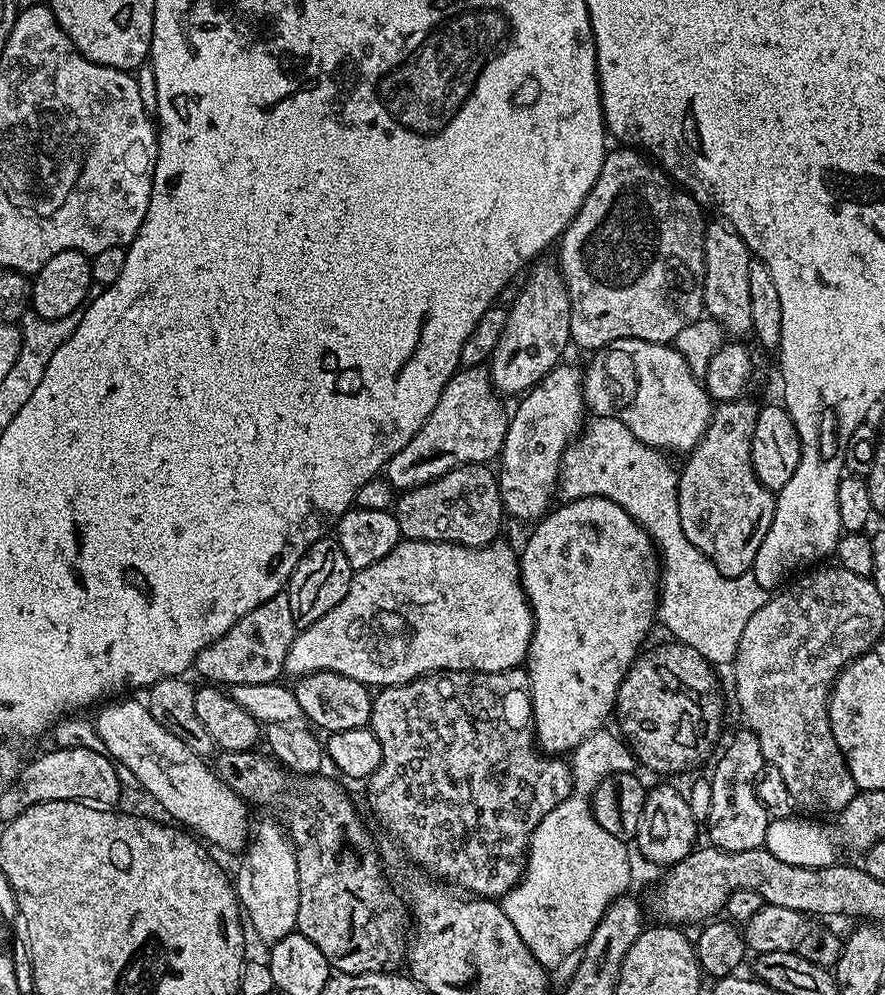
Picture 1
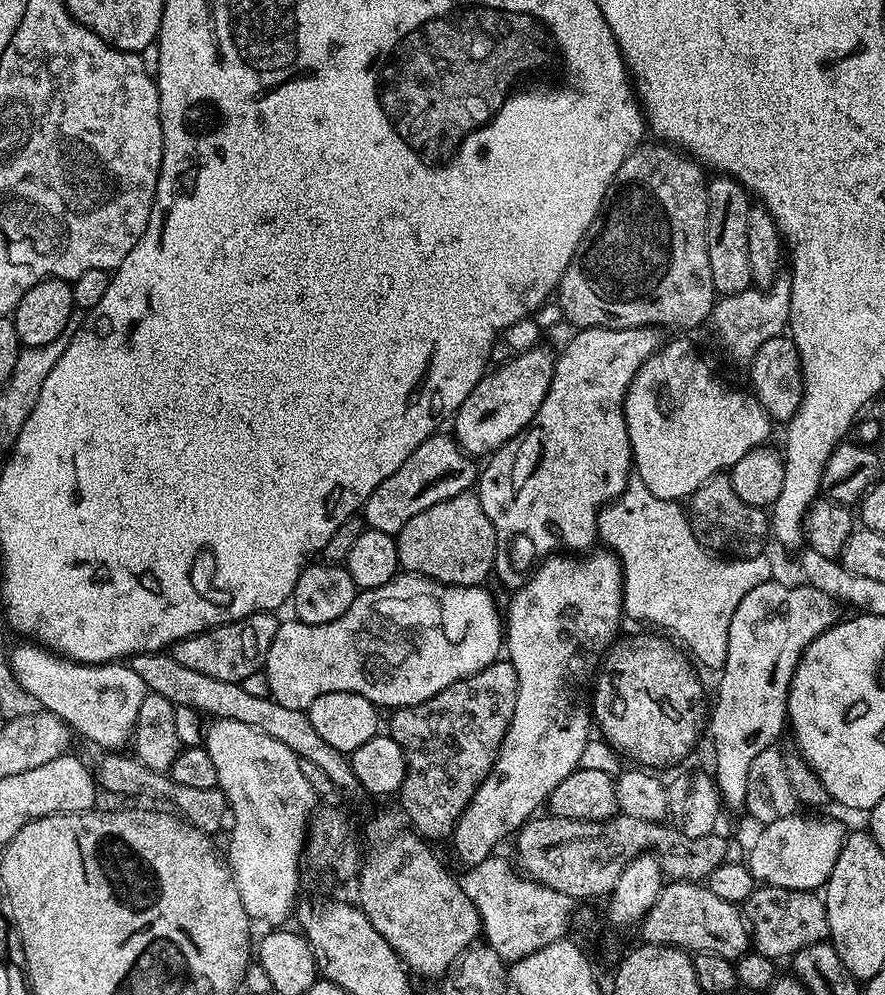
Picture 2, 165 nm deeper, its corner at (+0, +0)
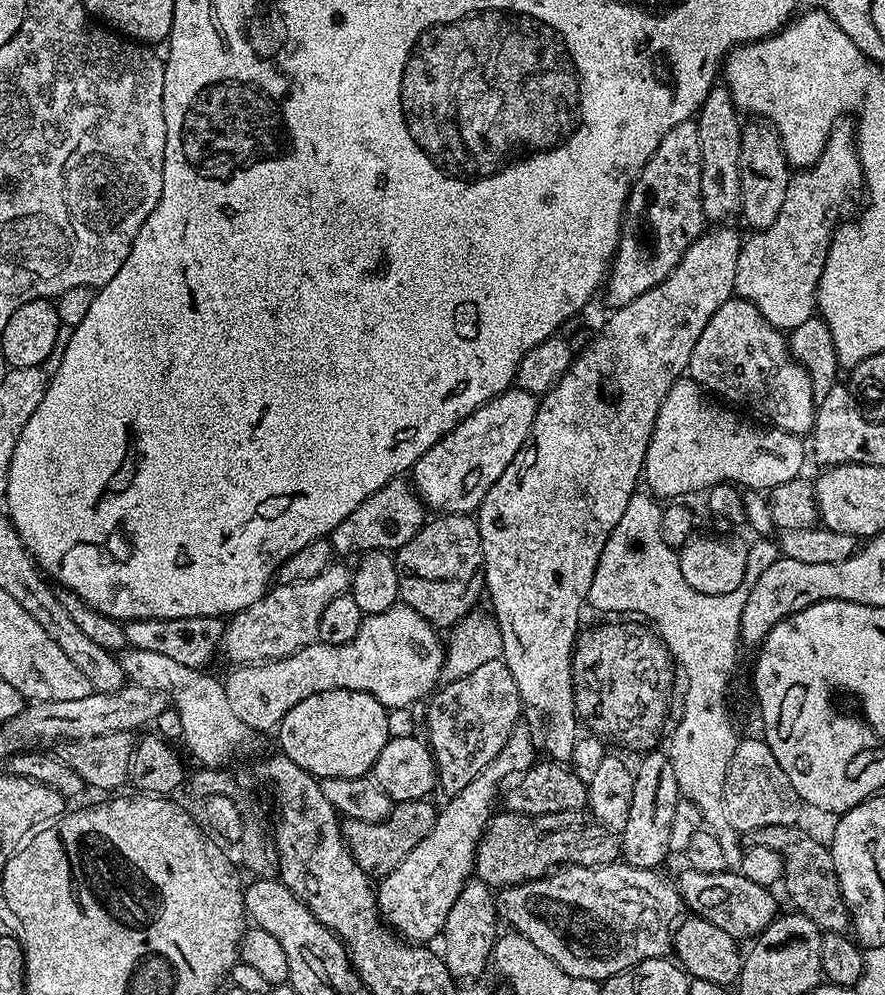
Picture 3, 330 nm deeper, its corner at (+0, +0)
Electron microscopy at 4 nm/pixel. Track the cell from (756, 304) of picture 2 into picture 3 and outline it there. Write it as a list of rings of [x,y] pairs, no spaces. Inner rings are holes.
[[[841,122],[833,128],[817,160],[789,179],[782,210],[773,225],[753,231],[752,237],[741,243],[738,274],[734,274],[735,295],[758,306],[766,322],[775,328],[791,330],[802,326],[817,311],[816,291],[832,234],[856,191],[863,188],[864,169],[856,153],[854,128],[851,123]]]

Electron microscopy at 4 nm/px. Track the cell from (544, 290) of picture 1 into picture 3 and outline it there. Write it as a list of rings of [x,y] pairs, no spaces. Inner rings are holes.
[[[515,386],[487,400],[462,422],[458,422],[410,470],[410,480],[420,499],[436,514],[472,514],[482,498],[502,478],[502,470],[514,462],[514,454],[526,442],[536,417],[538,400]]]

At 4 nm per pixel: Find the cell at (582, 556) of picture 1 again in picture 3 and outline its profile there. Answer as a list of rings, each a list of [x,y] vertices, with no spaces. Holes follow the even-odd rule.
[[[524,726],[517,727],[498,758],[490,762],[490,766],[482,770],[482,774],[474,778],[474,782],[463,792],[455,793],[454,798],[449,799],[452,801],[448,808],[439,809],[432,832],[410,850],[409,856],[396,869],[379,881],[376,907],[380,909],[384,923],[398,930],[401,937],[420,942],[425,939],[423,936],[441,935],[449,904],[454,902],[454,898],[462,892],[462,886],[473,875],[474,850],[480,845],[480,837],[490,817],[497,811],[500,783],[504,776],[511,774],[512,768],[523,770],[537,759],[534,740],[533,744]]]

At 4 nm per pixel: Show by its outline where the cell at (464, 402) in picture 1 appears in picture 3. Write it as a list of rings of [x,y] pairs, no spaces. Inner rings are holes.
[[[397,478],[382,486],[370,498],[363,500],[358,510],[351,512],[330,534],[333,553],[348,556],[351,552],[390,552],[406,546],[426,523],[426,505],[419,492],[407,479]]]

